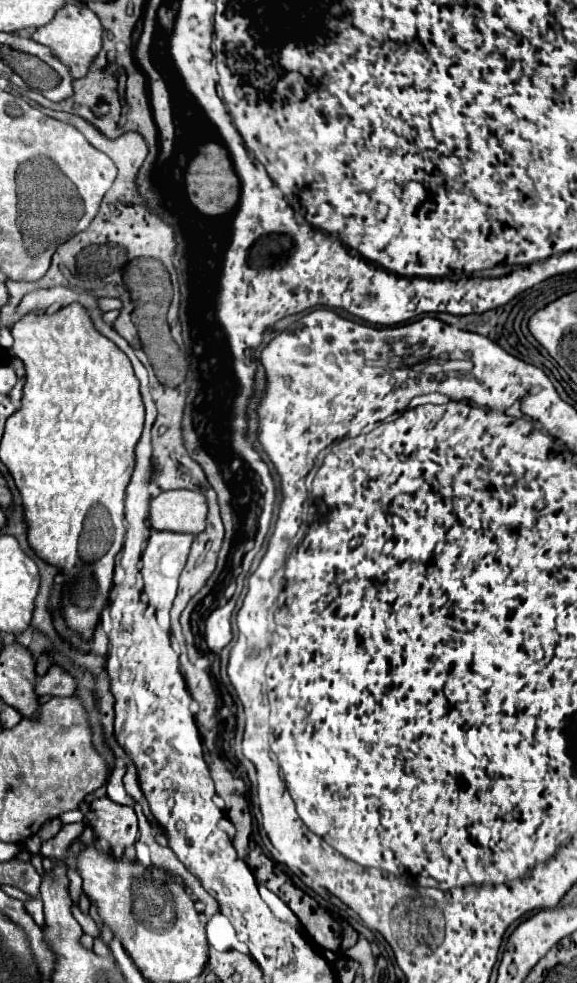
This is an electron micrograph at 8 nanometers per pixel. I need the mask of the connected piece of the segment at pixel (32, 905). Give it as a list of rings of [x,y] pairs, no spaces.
[[[30,898],[24,902],[24,910],[32,916],[32,920],[38,924],[38,926],[43,926],[44,916],[42,916],[42,902],[38,898]]]

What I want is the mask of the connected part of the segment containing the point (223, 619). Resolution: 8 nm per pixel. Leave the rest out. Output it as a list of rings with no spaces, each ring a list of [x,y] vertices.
[[[244,590],[236,592],[236,596],[232,596],[224,606],[216,608],[208,620],[206,620],[206,642],[208,642],[208,648],[210,650],[222,650],[230,640],[232,640],[232,628],[230,628],[230,616],[234,612],[234,606]]]

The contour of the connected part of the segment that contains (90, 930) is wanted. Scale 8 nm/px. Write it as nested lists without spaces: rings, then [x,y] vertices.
[[[74,904],[72,905],[71,911],[75,919],[81,925],[85,934],[92,936],[94,939],[100,937],[101,932],[99,928],[88,914],[82,913],[80,909]]]

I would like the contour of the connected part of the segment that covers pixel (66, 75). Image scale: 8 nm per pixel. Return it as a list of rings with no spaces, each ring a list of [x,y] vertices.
[[[52,56],[52,60],[54,60],[54,64],[58,66],[58,74],[60,74],[60,78],[62,78],[62,82],[54,88],[54,90],[48,90],[48,94],[50,94],[50,98],[48,100],[52,100],[52,102],[62,102],[62,100],[66,100],[66,98],[70,98],[72,96],[72,74],[68,72],[68,68],[60,62],[60,60],[56,60],[56,56]]]

